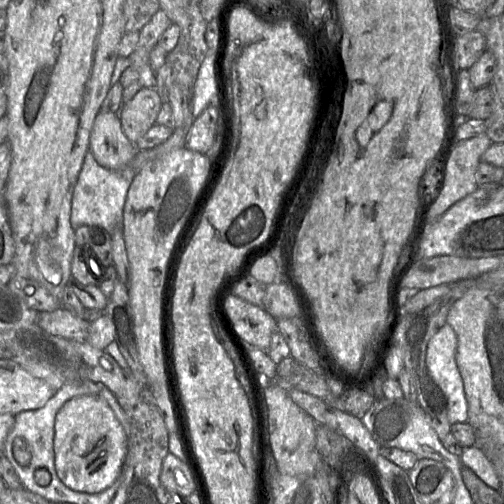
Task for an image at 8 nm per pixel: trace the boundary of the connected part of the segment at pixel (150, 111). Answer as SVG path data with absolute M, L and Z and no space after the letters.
M142 87L119 112L121 126L127 138L136 143L154 124L162 105L155 88Z

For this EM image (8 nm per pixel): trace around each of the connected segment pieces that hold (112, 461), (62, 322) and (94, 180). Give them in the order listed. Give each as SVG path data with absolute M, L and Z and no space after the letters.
M99 395L71 398L56 414L54 426L55 468L70 489L99 493L121 473L127 455L127 435L109 404Z
M60 307L50 312L39 312L37 325L50 334L70 341L86 341L90 323Z
M89 150L78 176L72 197L70 223L74 230L81 225L100 226L111 235L114 230L123 230L123 208L128 189L135 175L132 165L118 170L101 166Z

